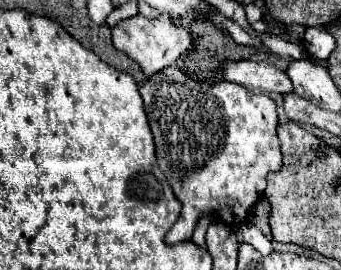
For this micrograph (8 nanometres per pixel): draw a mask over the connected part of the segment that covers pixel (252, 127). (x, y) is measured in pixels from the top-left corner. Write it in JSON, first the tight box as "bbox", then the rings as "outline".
{"bbox":[140,67,282,245],"outline":[[[178,67],[162,69],[140,83],[140,95],[154,135],[158,167],[170,181],[174,195],[182,201],[182,211],[174,227],[166,235],[166,243],[174,245],[188,241],[194,233],[198,217],[214,211],[216,217],[236,229],[246,217],[252,205],[262,197],[268,173],[280,169],[282,153],[278,141],[278,113],[276,103],[262,93],[254,93],[234,83],[206,83],[184,75]]]}

